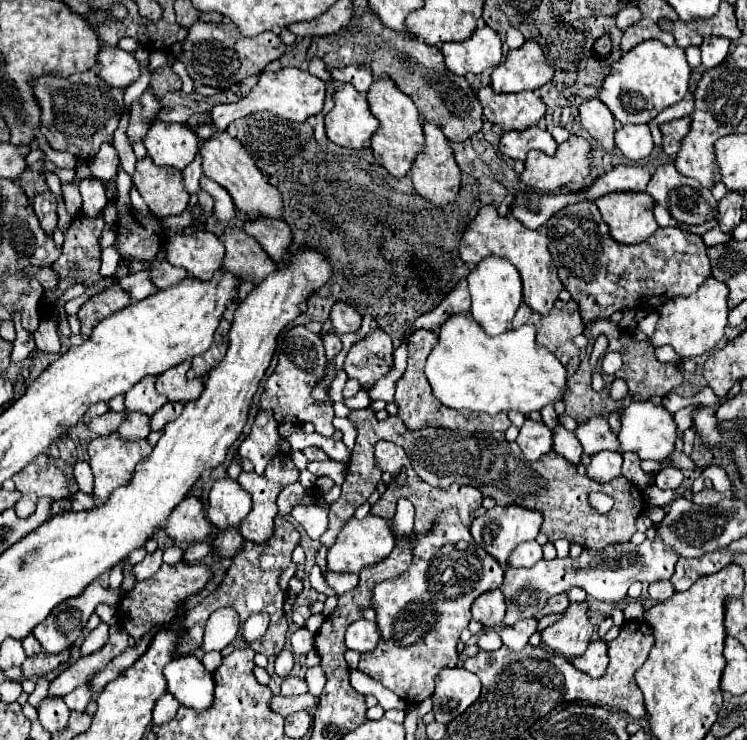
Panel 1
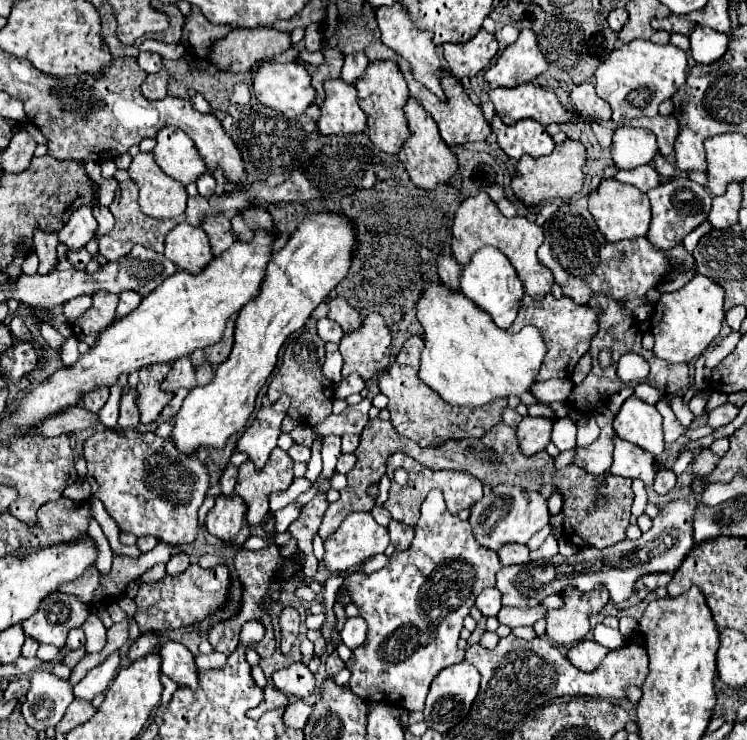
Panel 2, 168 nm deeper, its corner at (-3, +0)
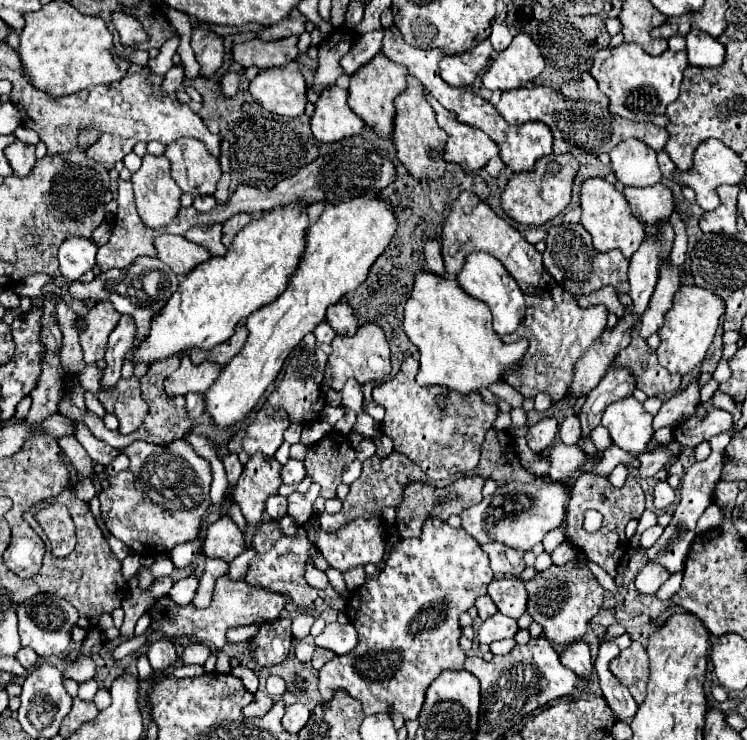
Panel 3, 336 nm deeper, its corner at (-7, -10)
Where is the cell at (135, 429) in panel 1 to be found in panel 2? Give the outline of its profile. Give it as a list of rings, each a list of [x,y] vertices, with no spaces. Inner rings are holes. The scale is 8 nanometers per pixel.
[[[130,388],[128,392],[122,392],[120,416],[118,416],[118,426],[120,428],[132,428],[132,426],[140,424],[140,414],[138,414],[136,398],[138,398],[136,388]]]

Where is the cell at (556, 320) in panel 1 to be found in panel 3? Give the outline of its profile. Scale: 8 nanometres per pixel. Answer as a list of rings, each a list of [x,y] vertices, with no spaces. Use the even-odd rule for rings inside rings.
[[[544,292],[542,296],[526,296],[524,320],[518,330],[512,336],[506,336],[504,340],[514,342],[518,338],[526,338],[530,346],[524,356],[522,372],[510,370],[506,374],[506,382],[518,392],[522,392],[526,398],[534,398],[540,392],[548,394],[552,400],[564,398],[568,394],[568,388],[572,386],[572,372],[576,368],[576,360],[580,360],[588,346],[594,344],[596,338],[600,338],[606,328],[606,318],[606,308],[590,306],[588,310],[584,310],[568,292],[564,292],[564,300],[560,306],[554,304],[550,292]]]

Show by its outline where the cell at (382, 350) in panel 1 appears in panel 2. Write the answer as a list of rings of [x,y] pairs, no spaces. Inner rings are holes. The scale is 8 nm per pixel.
[[[376,312],[368,314],[362,320],[362,326],[350,334],[344,334],[340,340],[340,354],[344,358],[342,376],[358,372],[364,380],[370,380],[378,370],[388,366],[388,346],[390,330],[384,324],[384,318]]]

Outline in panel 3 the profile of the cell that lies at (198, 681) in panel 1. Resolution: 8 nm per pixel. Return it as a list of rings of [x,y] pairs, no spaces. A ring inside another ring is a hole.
[[[156,640],[156,642],[152,642],[148,652],[146,652],[146,656],[150,660],[150,666],[156,672],[168,672],[178,660],[176,648],[174,648],[174,644],[170,640]]]

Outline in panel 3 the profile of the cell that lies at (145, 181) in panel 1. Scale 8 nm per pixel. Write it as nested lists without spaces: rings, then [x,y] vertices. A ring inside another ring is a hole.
[[[146,154],[142,158],[142,168],[136,174],[132,174],[132,186],[138,214],[144,220],[144,224],[148,224],[148,228],[162,228],[164,224],[170,224],[176,218],[176,212],[180,210],[182,190],[170,176],[170,162],[166,156]]]

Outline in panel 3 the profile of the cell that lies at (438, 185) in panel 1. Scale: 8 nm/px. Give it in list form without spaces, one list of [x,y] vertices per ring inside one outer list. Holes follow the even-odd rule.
[[[420,84],[408,86],[398,98],[396,98],[396,118],[394,118],[394,144],[398,152],[398,160],[406,166],[408,174],[422,180],[438,180],[446,174],[446,160],[444,156],[444,144],[446,144],[446,132],[440,130],[436,124],[436,112],[422,96],[424,88]]]

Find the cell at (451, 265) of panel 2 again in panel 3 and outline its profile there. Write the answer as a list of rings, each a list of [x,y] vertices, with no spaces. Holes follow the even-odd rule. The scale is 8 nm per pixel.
[[[430,240],[424,248],[424,254],[426,254],[426,264],[428,264],[428,270],[438,274],[438,276],[444,276],[446,274],[446,268],[444,268],[444,260],[442,260],[442,252],[440,252],[440,244]]]

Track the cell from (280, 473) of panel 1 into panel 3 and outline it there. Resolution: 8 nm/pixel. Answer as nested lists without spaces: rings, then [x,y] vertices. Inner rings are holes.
[[[260,454],[250,456],[250,462],[244,466],[234,490],[234,500],[240,506],[246,522],[254,528],[262,524],[268,496],[278,494],[278,488],[282,486],[280,468],[282,464],[278,460],[264,460]]]

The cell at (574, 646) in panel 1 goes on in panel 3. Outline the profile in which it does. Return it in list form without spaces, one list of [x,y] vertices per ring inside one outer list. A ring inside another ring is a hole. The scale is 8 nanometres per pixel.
[[[568,562],[564,566],[552,566],[526,582],[528,590],[528,614],[544,626],[544,636],[560,646],[578,642],[588,632],[588,622],[598,614],[604,604],[604,588],[594,574],[586,568]]]

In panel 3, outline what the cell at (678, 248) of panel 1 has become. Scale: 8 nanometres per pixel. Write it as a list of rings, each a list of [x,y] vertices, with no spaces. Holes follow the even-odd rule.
[[[560,224],[548,228],[544,268],[574,298],[592,294],[604,286],[616,288],[618,294],[628,294],[628,264],[630,260],[624,258],[622,252],[596,252],[596,248],[592,248],[592,236],[588,236],[588,230],[582,224]]]

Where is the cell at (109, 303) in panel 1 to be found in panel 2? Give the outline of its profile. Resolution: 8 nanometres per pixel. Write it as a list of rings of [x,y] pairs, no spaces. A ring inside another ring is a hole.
[[[96,292],[92,296],[92,300],[94,300],[92,306],[80,318],[76,318],[72,324],[76,338],[86,342],[88,346],[94,346],[100,332],[112,324],[116,306],[118,306],[118,296],[108,294],[108,292]]]

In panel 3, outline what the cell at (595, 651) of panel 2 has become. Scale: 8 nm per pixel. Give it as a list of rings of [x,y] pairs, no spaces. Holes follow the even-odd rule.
[[[578,640],[570,646],[566,646],[560,660],[566,668],[574,670],[582,678],[590,678],[590,674],[594,670],[594,664],[592,664],[592,658],[590,658],[590,648],[584,640]]]

